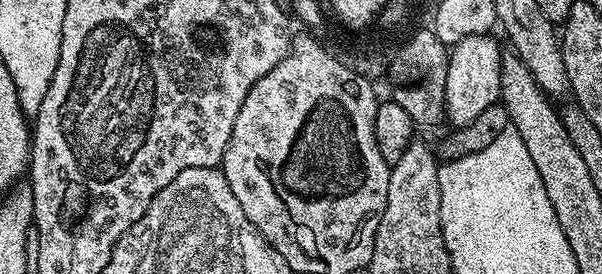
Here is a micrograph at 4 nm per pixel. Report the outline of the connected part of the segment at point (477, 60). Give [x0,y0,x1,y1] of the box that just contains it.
[446,35,503,128]

